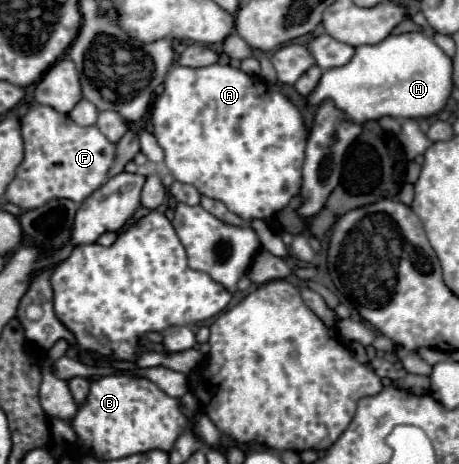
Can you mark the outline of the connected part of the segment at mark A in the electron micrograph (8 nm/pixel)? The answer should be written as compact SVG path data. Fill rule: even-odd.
M173 65L165 77L163 83L163 95L157 97L155 107L153 107L153 135L157 137L161 149L165 151L165 165L173 173L173 177L181 183L195 185L201 195L207 195L211 199L219 199L221 203L227 205L229 211L239 215L241 219L269 219L275 211L283 209L293 195L299 193L301 187L301 167L303 167L303 157L305 157L305 143L307 143L307 131L303 125L303 117L299 109L285 99L275 87L267 85L261 77L257 75L247 75L241 69L233 69L229 65L207 65L207 67L183 67L183 65Z

